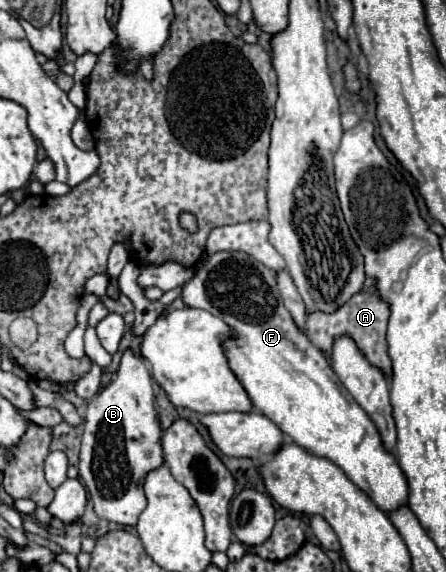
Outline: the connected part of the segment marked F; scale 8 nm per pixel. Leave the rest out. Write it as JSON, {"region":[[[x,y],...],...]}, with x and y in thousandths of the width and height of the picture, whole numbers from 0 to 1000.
{"region":[[[484,441],[466,451],[462,465],[453,465],[435,479],[435,486],[408,500],[404,521],[422,538],[453,538],[498,556],[516,570],[516,591],[502,594],[502,619],[511,626],[516,647],[547,675],[565,699],[565,710],[583,724],[605,731],[641,762],[650,762],[668,780],[677,780],[695,794],[726,797],[744,804],[753,815],[762,815],[776,825],[776,832],[807,857],[816,857],[852,892],[879,895],[892,885],[910,881],[915,846],[910,832],[892,815],[892,804],[883,801],[883,794],[861,787],[857,766],[839,738],[794,703],[794,696],[785,696],[785,685],[767,675],[767,668],[758,668],[758,657],[749,654],[749,647],[740,647],[735,626],[659,566],[619,503],[614,472],[596,469],[587,458],[547,441]]]}

